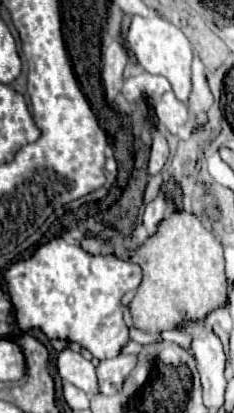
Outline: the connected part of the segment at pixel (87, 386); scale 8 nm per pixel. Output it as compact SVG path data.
M63 349L57 357L57 369L63 381L75 385L77 389L85 391L85 393L97 393L99 385L97 385L97 373L95 373L95 365L91 361L87 361L83 355L71 351L71 349Z

